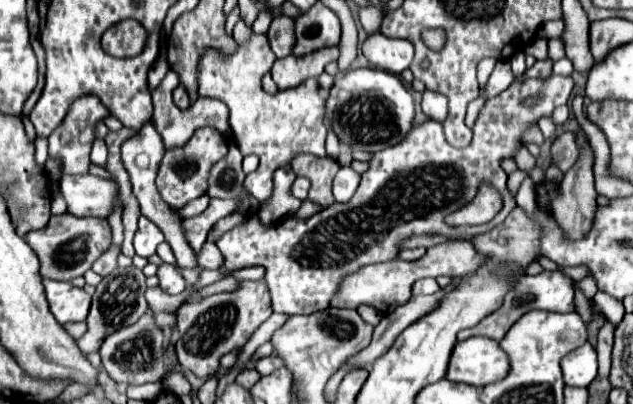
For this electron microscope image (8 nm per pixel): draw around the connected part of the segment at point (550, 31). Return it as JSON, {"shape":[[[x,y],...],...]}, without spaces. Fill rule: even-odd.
{"shape":[[[560,19],[560,21],[548,21],[548,23],[540,29],[538,35],[542,35],[542,37],[560,37],[562,31],[564,31],[564,21]]]}

